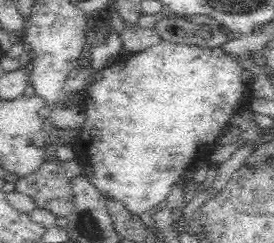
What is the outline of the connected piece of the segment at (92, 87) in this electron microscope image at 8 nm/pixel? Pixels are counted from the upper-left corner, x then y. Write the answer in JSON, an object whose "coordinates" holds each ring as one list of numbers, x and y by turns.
{"coordinates":[[159,39,156,45,152,45,148,49,139,52,128,53,118,58,110,67,102,68,96,71,93,81,84,89,82,99,86,100,86,121,79,131,80,139,73,140,72,145,76,147,77,158,84,161,83,165,90,166,89,177,92,184,102,190,104,197,112,196,112,198,122,202,130,212,138,214,138,216,148,213,155,205,167,201,170,188,184,178,187,169,192,168,194,163,204,158,204,155,222,136,222,131,229,126,229,120,232,119,234,113,245,110,245,104,253,97,251,86,242,81,242,75,245,72,238,65,238,61,232,54,226,53,226,50,220,49,199,49,191,46,186,47,185,44,173,41]]}

